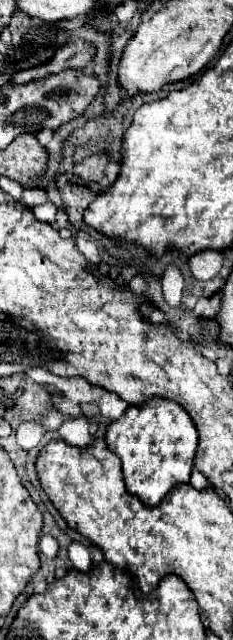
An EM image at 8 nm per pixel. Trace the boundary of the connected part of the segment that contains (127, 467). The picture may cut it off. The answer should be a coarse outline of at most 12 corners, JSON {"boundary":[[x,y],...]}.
{"boundary":[[162,398],[106,430],[126,490],[158,506],[188,484],[198,432]]}

